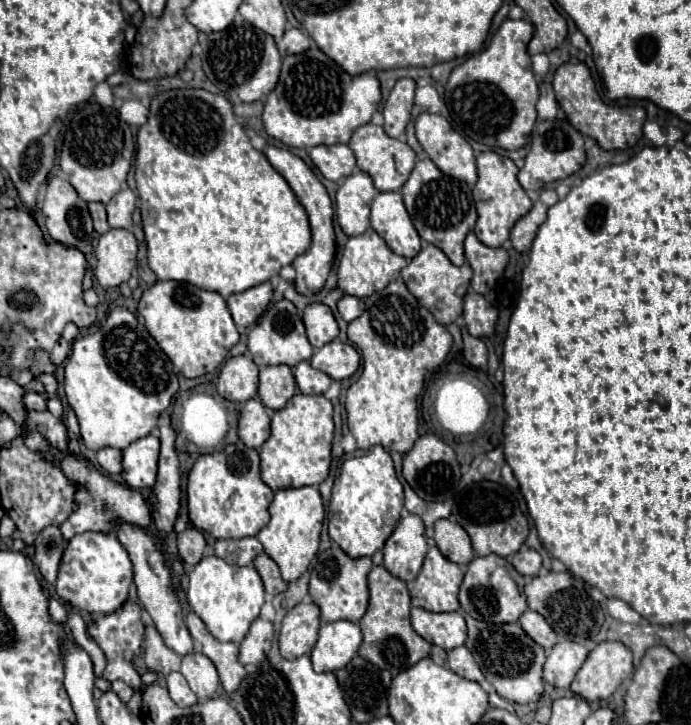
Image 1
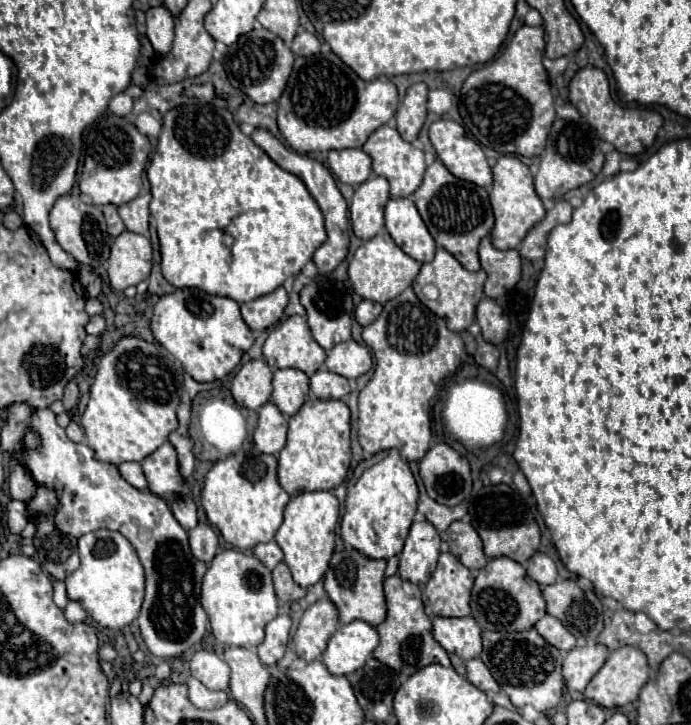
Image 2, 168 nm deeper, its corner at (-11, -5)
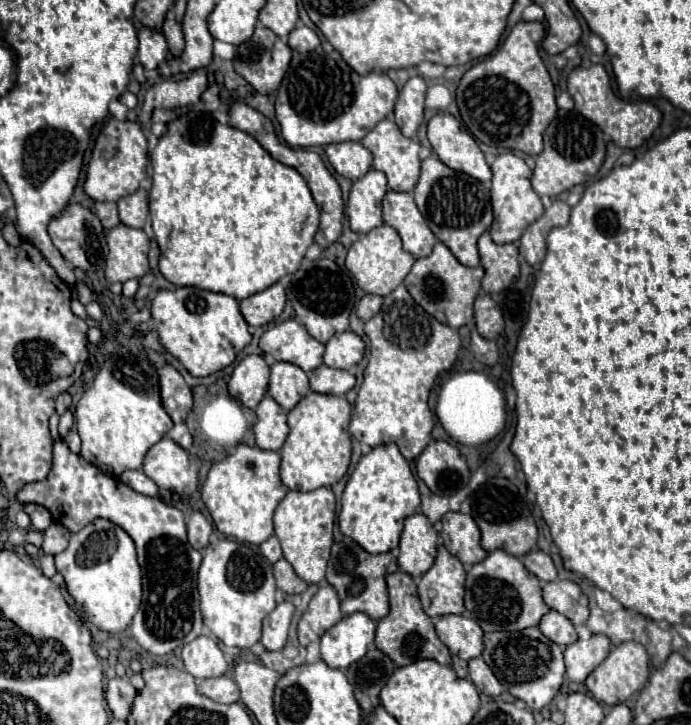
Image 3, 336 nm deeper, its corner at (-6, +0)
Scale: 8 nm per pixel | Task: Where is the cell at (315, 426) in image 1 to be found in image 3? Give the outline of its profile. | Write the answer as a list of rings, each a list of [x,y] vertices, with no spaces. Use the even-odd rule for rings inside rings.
[[[310,391],[290,413],[288,425],[290,435],[280,449],[282,465],[280,477],[288,489],[296,491],[314,491],[318,487],[336,485],[348,471],[352,445],[350,445],[350,425],[352,407],[346,397],[338,395],[322,395]]]

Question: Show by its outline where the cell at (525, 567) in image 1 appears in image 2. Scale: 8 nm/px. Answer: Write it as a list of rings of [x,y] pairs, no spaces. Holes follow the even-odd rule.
[[[537,552],[535,556],[529,558],[527,562],[527,576],[533,578],[537,584],[541,586],[547,586],[547,584],[553,584],[557,580],[557,568],[555,568],[555,562],[543,554],[543,552]]]

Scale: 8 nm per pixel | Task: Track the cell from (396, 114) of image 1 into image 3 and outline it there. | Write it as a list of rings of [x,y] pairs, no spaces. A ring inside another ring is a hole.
[[[412,77],[400,91],[394,117],[396,123],[406,137],[414,137],[418,127],[424,121],[424,97],[426,97],[426,81],[422,77]]]

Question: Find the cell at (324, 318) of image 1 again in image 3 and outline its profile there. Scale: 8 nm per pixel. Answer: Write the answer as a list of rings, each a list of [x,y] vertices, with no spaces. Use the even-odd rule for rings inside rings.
[[[316,259],[314,263],[302,265],[292,275],[288,301],[294,307],[296,321],[302,323],[314,339],[318,339],[320,343],[326,343],[334,333],[342,333],[348,329],[348,317],[356,303],[352,275],[346,269],[340,269],[330,259]]]

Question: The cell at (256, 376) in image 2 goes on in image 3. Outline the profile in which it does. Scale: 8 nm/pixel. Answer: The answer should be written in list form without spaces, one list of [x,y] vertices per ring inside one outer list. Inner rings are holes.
[[[248,355],[244,357],[230,381],[228,381],[228,391],[234,399],[244,403],[250,409],[256,409],[256,405],[264,399],[264,393],[268,389],[268,373],[270,367],[262,359],[262,355]]]

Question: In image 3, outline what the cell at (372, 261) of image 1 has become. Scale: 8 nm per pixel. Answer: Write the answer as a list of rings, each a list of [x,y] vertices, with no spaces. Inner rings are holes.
[[[382,225],[382,227],[372,229],[370,233],[360,235],[360,239],[356,243],[352,243],[352,247],[348,249],[348,255],[346,255],[346,269],[356,277],[358,285],[366,293],[384,297],[404,281],[404,277],[410,273],[414,261],[416,261],[416,257],[402,249],[402,239],[400,239],[398,231],[392,229],[390,225]]]

